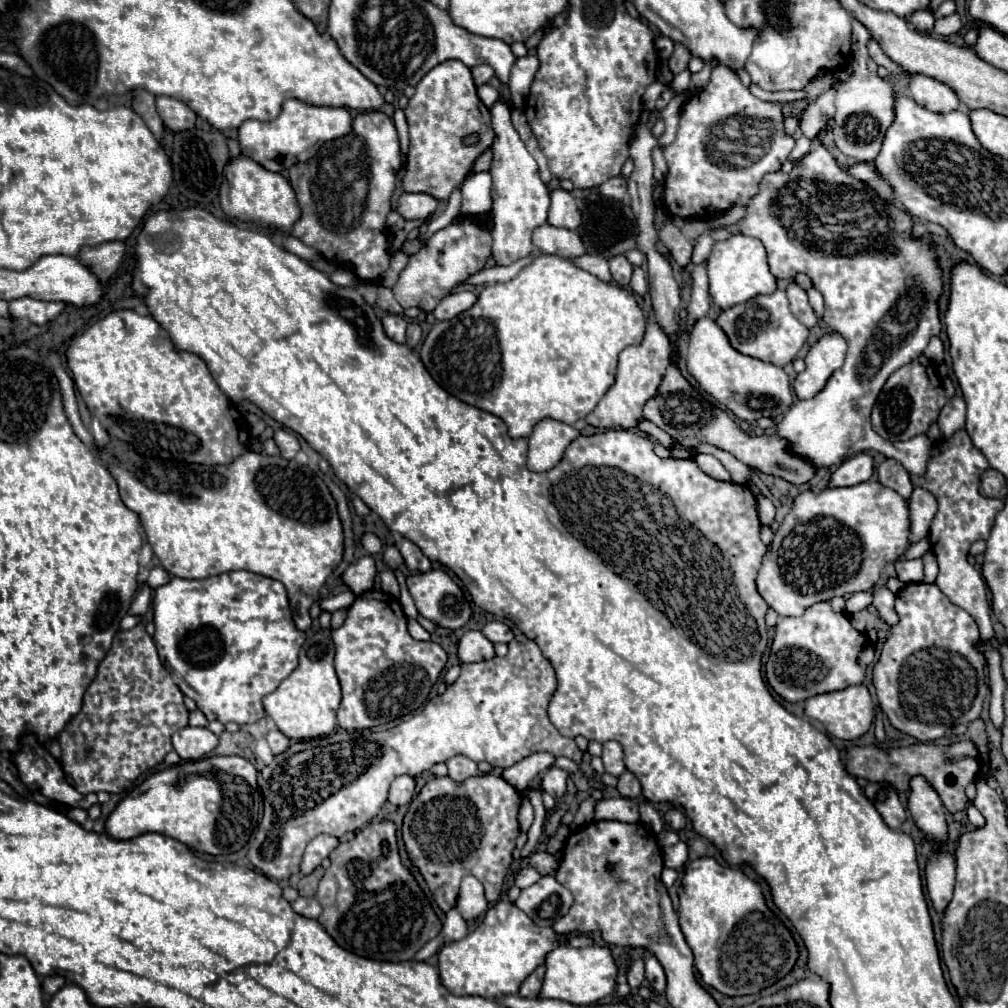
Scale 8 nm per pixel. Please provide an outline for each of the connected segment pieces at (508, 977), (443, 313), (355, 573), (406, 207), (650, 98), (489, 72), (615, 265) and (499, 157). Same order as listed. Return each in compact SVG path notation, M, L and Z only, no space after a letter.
M499 900L497 904L493 904L485 918L481 920L481 924L467 934L463 940L459 942L451 942L447 946L441 948L439 952L439 972L441 972L441 980L443 984L457 996L483 996L483 998L497 998L503 994L517 994L523 980L535 972L537 966L541 966L545 962L545 956L561 944L567 944L567 936L557 934L555 938L555 930L553 928L539 928L523 910L519 910L515 904L507 902L507 900Z
M463 290L463 292L453 292L453 294L445 296L445 298L439 302L439 306L433 310L433 314L435 314L437 320L451 320L451 318L455 318L457 314L465 312L467 308L471 308L475 302L477 302L477 296L475 296L473 292L467 292L467 290Z
M361 556L359 560L355 560L345 570L343 580L359 596L359 594L363 594L363 592L367 592L367 590L373 588L375 576L377 576L377 566L375 566L373 556Z
M401 194L397 212L405 220L417 220L417 218L431 218L431 214L437 210L437 200L431 194Z
M653 82L649 88L647 88L647 92L645 92L645 96L643 96L643 102L645 102L645 108L649 108L649 110L653 110L655 108L655 100L661 96L661 92L665 90L667 86L663 84L663 82Z
M487 64L475 66L471 72L473 72L473 80L475 80L477 86L483 86L483 84L487 84L493 78L493 68L487 66Z
M615 256L615 258L609 260L609 268L611 268L613 282L615 282L617 286L627 288L629 282L631 282L631 274L633 274L631 262L629 262L625 256Z
M501 100L495 102L491 108L493 128L495 128L495 142L491 146L493 160L491 160L491 178L493 178L493 206L491 206L491 220L493 220L493 258L497 266L509 266L515 260L521 260L531 254L531 234L537 226L547 222L549 210L549 190L539 178L537 162L527 152L525 144L521 142L517 130L511 124L509 106Z

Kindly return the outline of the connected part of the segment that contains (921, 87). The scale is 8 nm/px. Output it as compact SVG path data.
M911 74L907 90L919 106L923 106L931 112L943 114L943 112L951 112L951 110L959 108L957 94L947 84L941 84L929 76Z

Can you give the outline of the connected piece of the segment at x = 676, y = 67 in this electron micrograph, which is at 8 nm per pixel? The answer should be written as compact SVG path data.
M675 44L673 56L671 56L671 60L669 60L669 68L671 68L671 72L673 72L673 74L679 74L679 72L683 72L683 70L687 68L687 62L689 62L689 58L691 58L691 52L689 52L689 48L685 48L683 44Z

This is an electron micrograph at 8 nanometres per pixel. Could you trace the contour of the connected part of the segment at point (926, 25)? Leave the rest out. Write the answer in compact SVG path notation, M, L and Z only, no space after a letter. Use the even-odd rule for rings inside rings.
M919 10L919 12L913 12L913 16L909 18L909 22L919 30L919 32L927 32L931 34L933 32L933 14L929 10Z

